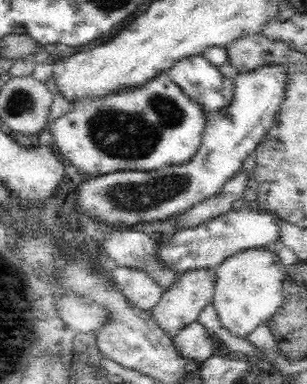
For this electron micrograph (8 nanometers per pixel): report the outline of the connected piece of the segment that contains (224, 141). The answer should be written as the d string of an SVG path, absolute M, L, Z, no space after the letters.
M266 64L245 75L238 74L234 78L233 101L225 111L215 111L206 115L201 145L189 163L183 166L163 167L151 172L111 173L99 175L95 179L87 177L87 181L79 189L76 209L82 209L95 221L102 221L110 226L134 226L141 222L164 221L172 217L176 221L176 230L191 229L228 212L232 209L233 201L243 197L249 179L255 177L255 169L247 173L240 170L247 155L253 155L254 149L274 124L274 117L279 112L281 103L285 101L288 80L287 66L281 64Z

